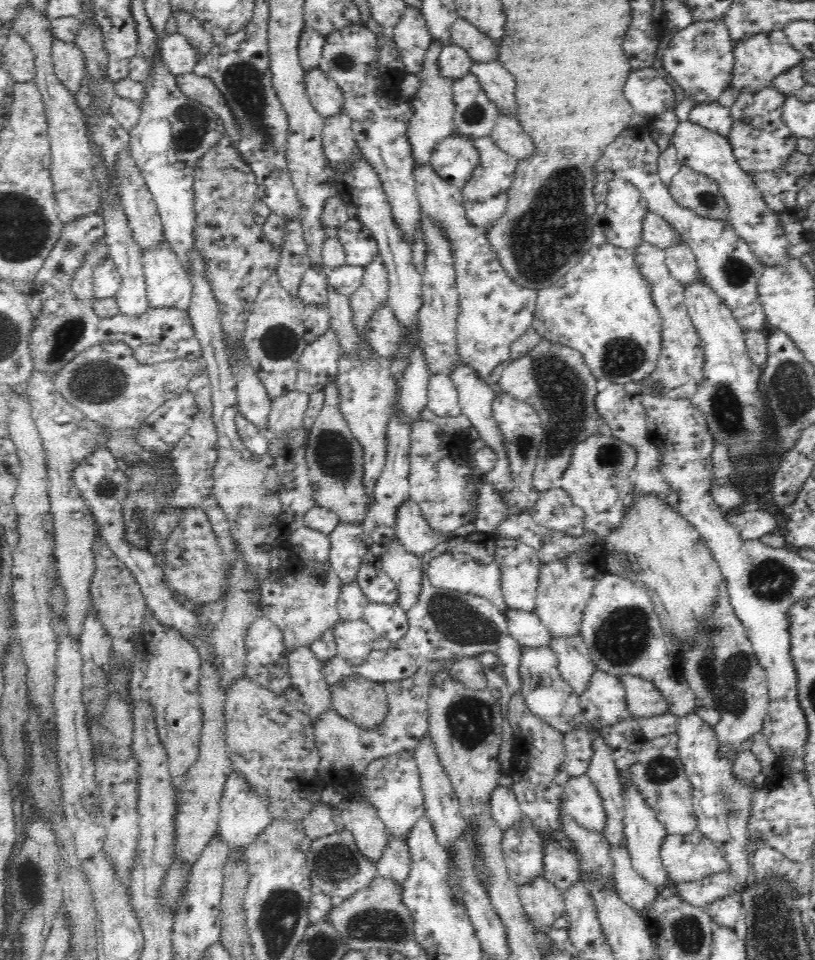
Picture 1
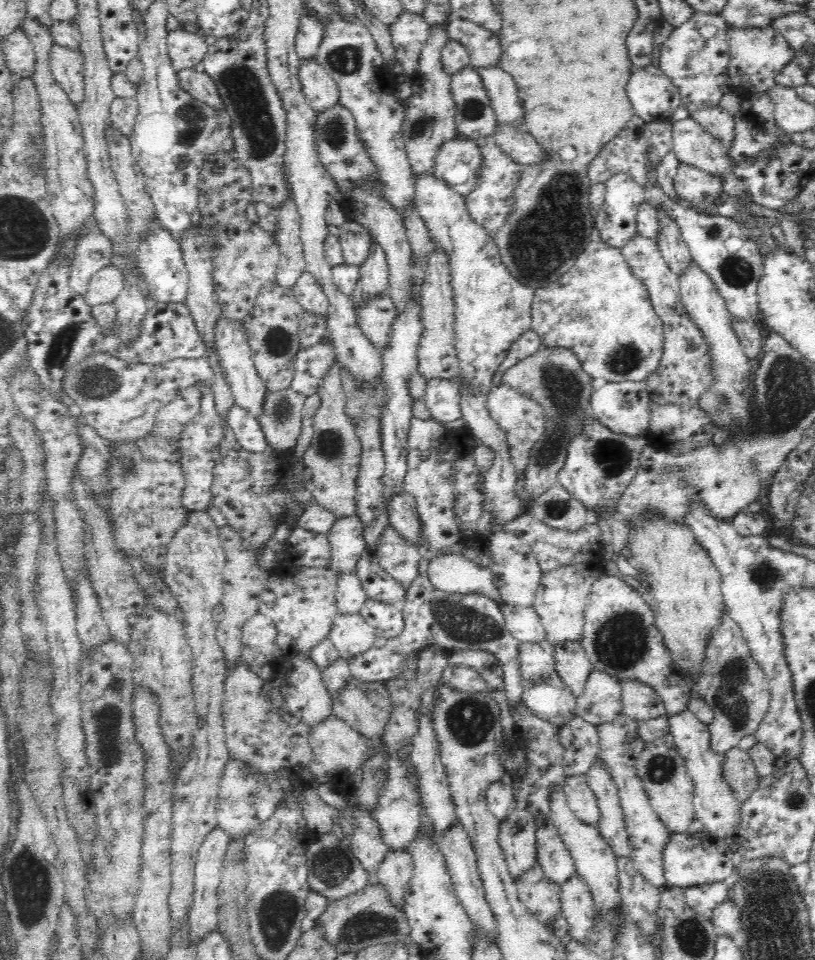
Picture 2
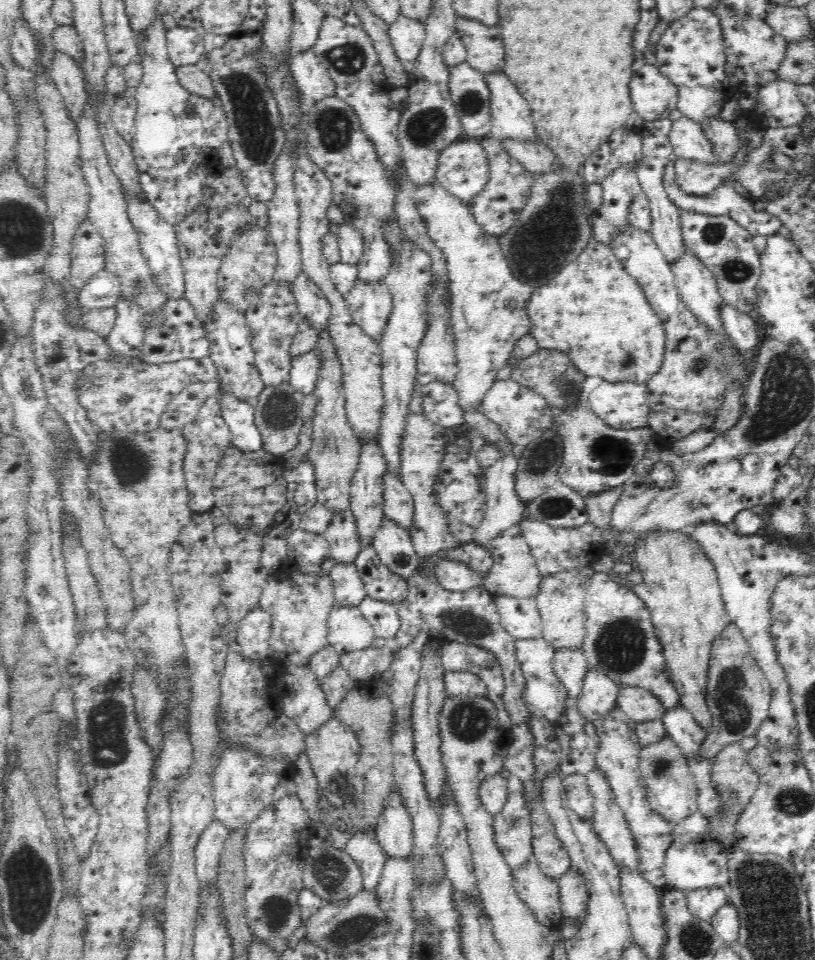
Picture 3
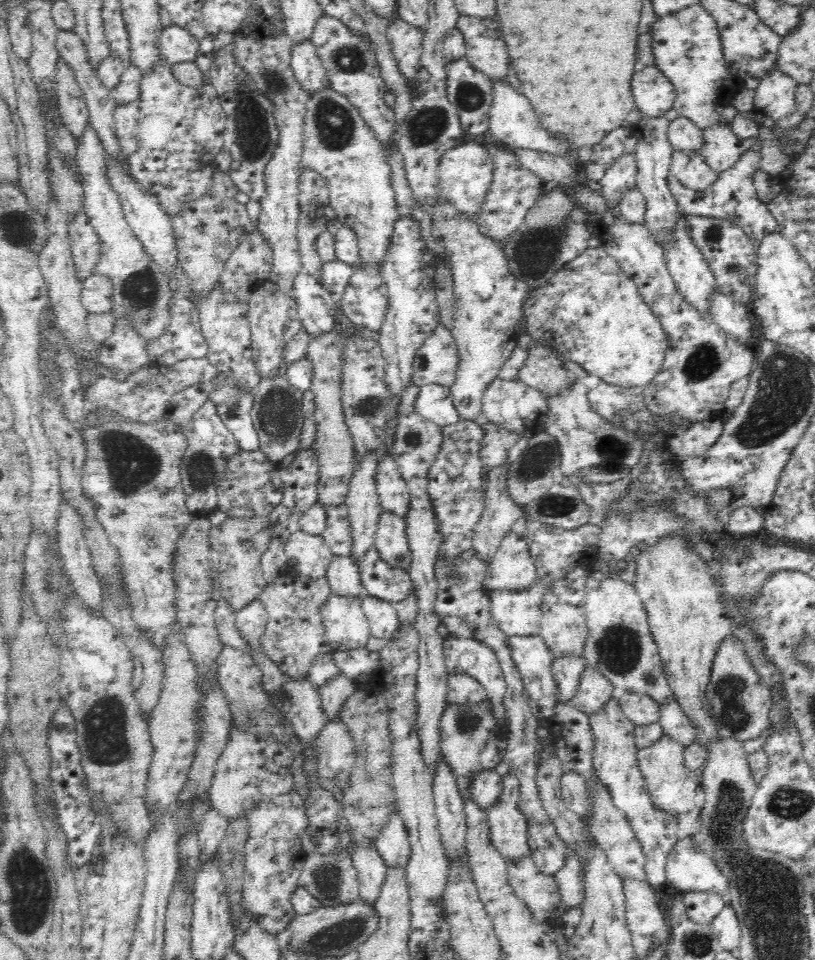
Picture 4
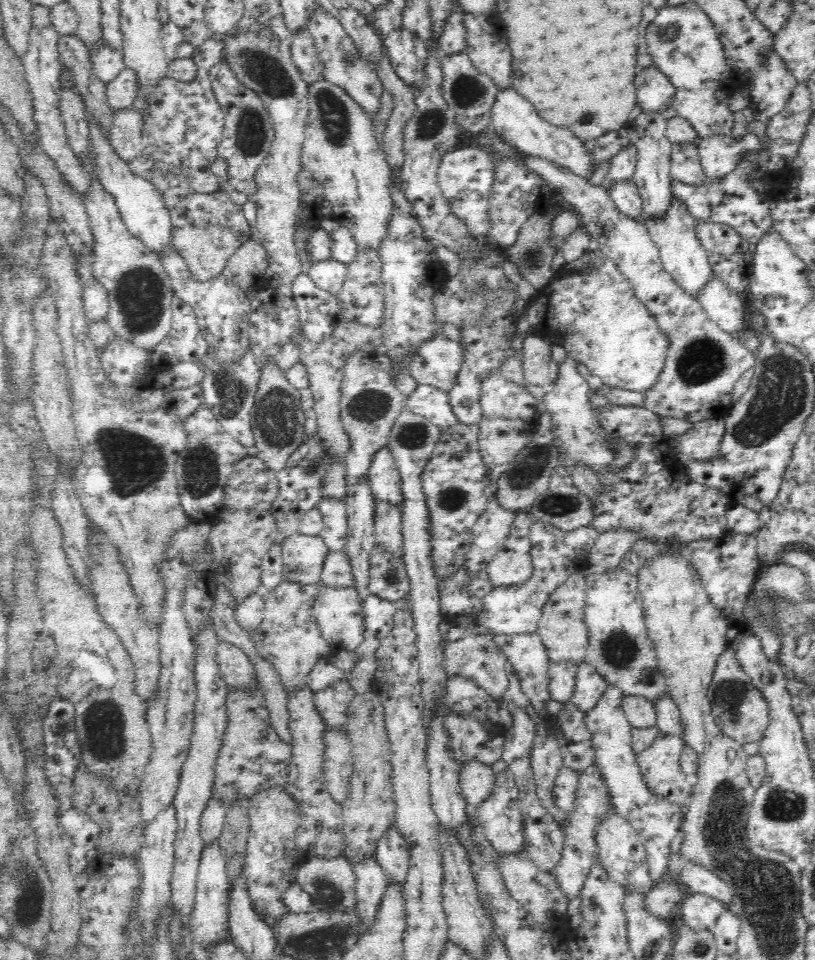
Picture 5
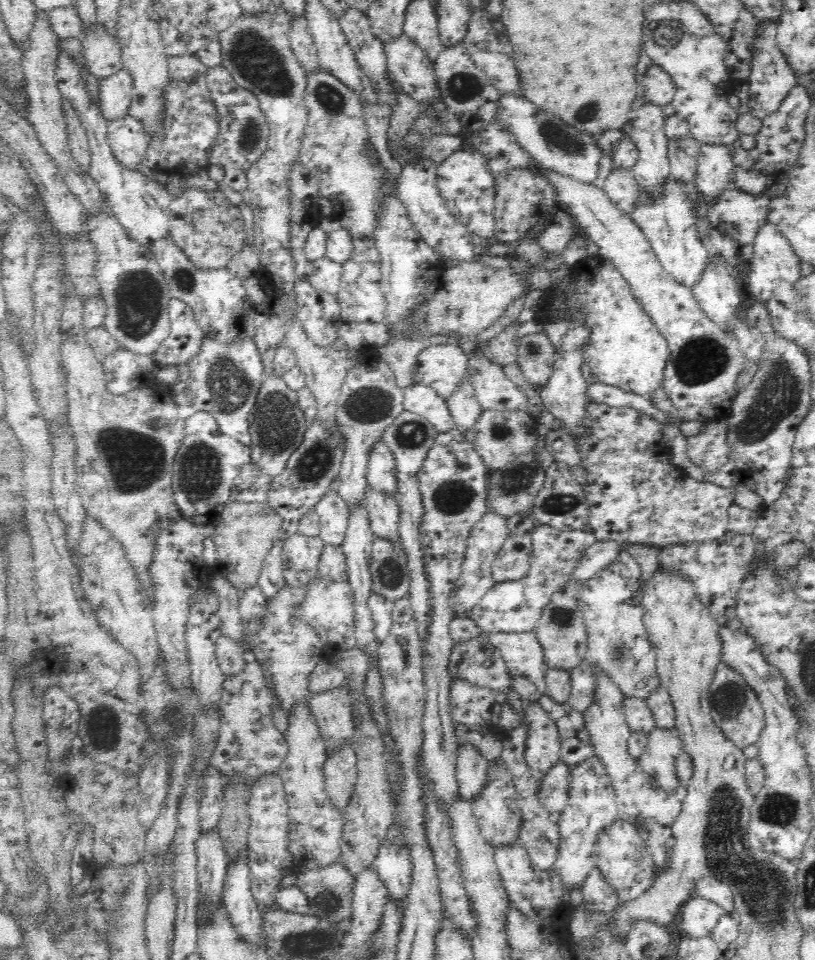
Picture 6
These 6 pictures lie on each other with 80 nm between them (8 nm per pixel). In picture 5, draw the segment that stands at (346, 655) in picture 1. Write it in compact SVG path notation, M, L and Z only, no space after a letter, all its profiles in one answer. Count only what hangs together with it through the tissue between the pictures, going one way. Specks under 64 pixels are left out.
M324 585L318 598L314 600L310 615L322 634L322 639L330 644L334 652L338 650L354 651L364 641L366 635L365 617L362 603L355 588L333 588Z

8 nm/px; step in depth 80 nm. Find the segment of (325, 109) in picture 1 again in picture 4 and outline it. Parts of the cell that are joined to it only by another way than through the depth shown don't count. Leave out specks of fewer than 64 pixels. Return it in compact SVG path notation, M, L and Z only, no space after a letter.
M305 40L293 44L290 66L294 69L298 82L308 91L309 97L330 85L326 69L322 66L320 57L311 41Z

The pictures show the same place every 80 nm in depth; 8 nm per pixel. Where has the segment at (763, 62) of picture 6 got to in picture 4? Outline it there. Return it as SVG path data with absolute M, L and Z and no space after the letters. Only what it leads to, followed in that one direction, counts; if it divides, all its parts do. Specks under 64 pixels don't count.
M772 67L755 88L753 114L759 126L773 129L780 118L796 112L795 90L799 82Z

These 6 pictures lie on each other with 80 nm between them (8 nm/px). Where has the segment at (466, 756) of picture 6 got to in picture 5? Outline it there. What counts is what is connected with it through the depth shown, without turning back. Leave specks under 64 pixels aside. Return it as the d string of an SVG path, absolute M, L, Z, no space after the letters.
M476 759L467 760L459 770L462 796L468 806L476 808L493 793L496 775L490 765Z

